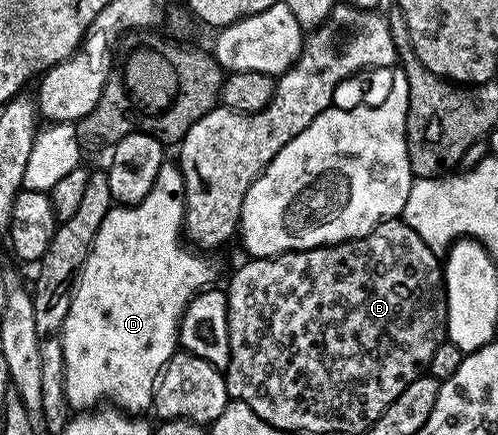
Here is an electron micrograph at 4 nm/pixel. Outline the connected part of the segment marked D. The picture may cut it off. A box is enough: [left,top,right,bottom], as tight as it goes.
[64,160,216,416]

